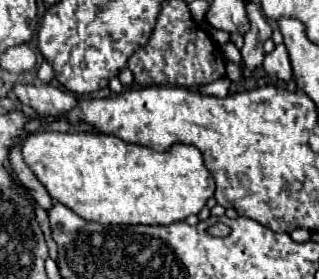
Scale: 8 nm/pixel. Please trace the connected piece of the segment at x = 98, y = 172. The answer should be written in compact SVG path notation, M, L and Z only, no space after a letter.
M33 132L23 140L23 160L33 170L37 180L47 188L49 196L85 220L101 224L173 224L189 214L199 214L205 202L215 192L215 180L203 164L203 156L195 146L175 144L167 152L157 152L147 146L123 142L113 134L97 132Z

